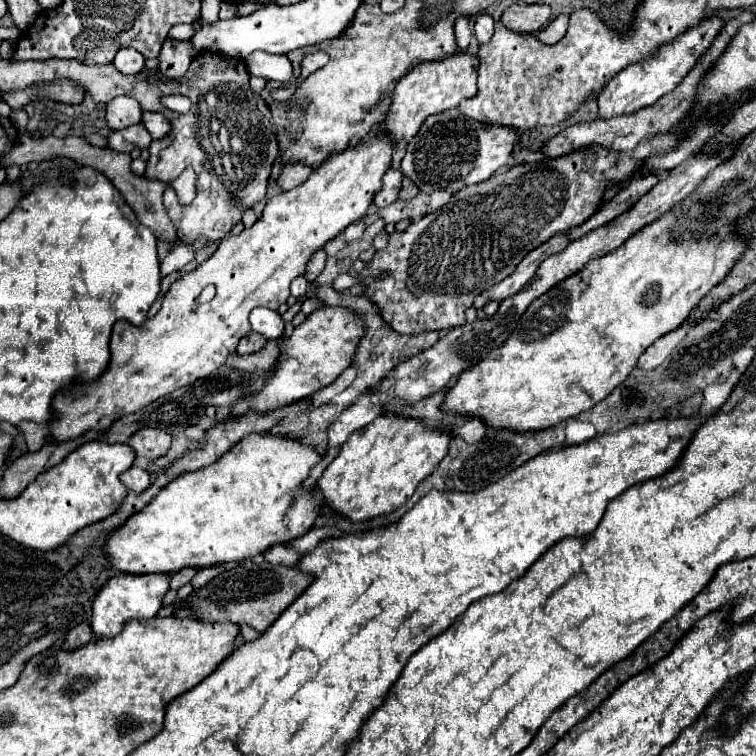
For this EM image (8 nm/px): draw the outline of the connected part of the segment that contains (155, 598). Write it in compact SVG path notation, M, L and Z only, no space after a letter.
M116 572L100 588L92 602L92 630L94 638L114 636L130 618L152 618L162 608L162 598L170 590L170 574L126 574Z

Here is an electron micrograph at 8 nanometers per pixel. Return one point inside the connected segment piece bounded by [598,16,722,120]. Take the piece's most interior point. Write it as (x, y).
(636, 87)

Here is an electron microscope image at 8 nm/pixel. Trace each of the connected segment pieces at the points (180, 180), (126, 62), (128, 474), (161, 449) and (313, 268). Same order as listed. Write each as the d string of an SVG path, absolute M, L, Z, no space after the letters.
M188 167L174 182L178 199L182 205L190 204L196 196L196 174L191 167Z
M122 48L114 58L114 68L122 74L140 74L144 68L144 56L132 48Z
M140 466L128 468L128 470L120 476L120 480L122 480L122 484L124 484L128 490L132 490L132 492L144 492L144 490L150 486L150 474L148 474L144 468L140 468Z
M144 428L138 434L134 434L128 444L138 458L146 458L154 462L170 450L170 442L172 442L172 436L168 432L156 430L156 428Z
M318 250L318 252L312 256L312 262L308 262L308 268L306 268L304 278L306 278L308 282L314 282L314 280L320 276L320 272L324 270L324 264L326 264L326 254L324 254L324 250Z

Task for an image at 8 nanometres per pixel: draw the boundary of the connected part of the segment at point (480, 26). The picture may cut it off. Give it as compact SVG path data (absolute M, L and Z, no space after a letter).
M482 12L476 16L476 22L474 22L474 36L478 38L478 42L488 42L488 38L492 38L494 34L494 20L490 14Z

